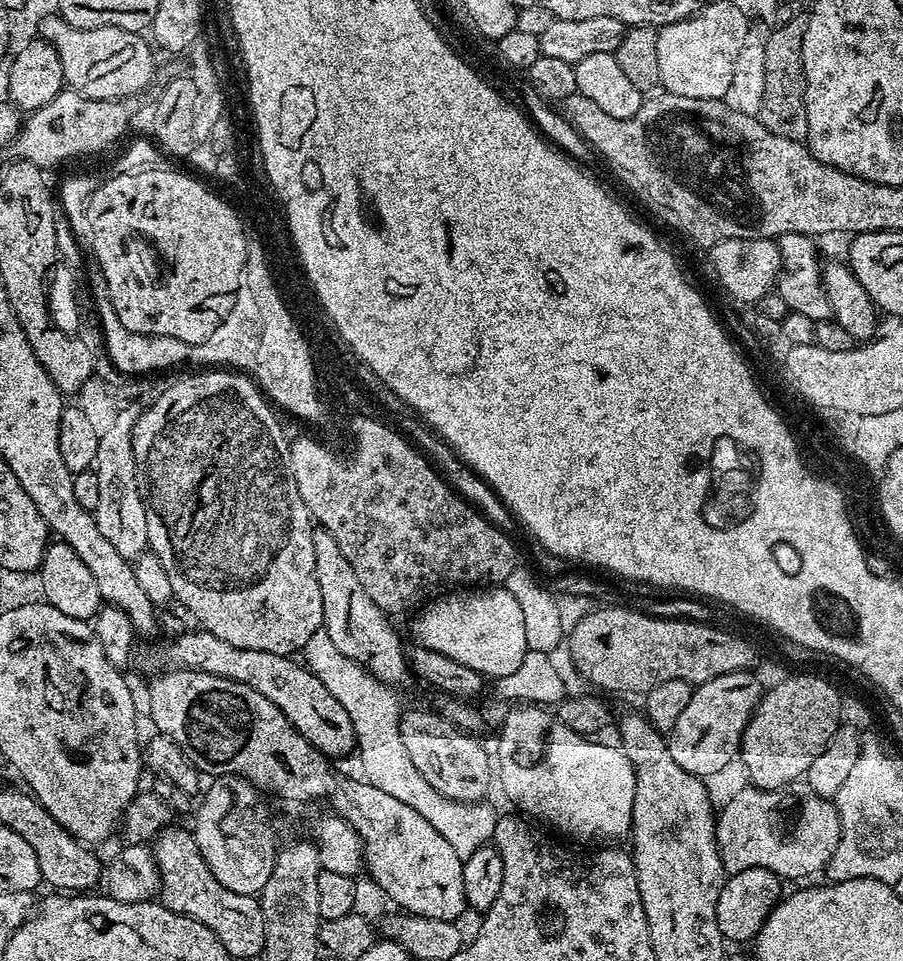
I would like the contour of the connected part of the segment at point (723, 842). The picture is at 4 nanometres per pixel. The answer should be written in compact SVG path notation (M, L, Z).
M748 786L745 789L733 800L726 801L716 818L716 845L725 873L732 876L750 867L765 867L785 881L804 880L815 872L823 873L830 858L834 858L834 850L838 850L840 819L835 803L811 793L804 808L798 806L800 820L796 829L792 834L782 834L778 818L771 808L771 800L760 796L758 788Z

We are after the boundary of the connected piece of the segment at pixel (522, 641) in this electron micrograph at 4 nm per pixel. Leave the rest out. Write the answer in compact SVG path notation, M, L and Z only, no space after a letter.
M504 586L449 591L421 607L415 616L412 632L419 647L438 650L438 654L446 654L446 658L470 666L470 670L481 672L485 678L514 674L529 651L522 609L518 599Z

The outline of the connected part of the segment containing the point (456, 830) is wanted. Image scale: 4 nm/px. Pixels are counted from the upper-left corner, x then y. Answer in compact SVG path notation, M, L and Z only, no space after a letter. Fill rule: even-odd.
M318 631L312 635L310 642L302 650L303 663L319 678L322 686L338 698L342 710L350 714L350 722L354 722L354 732L358 753L360 752L360 768L363 779L370 786L378 786L385 794L398 798L406 806L414 806L461 858L474 854L479 848L485 847L496 835L496 821L498 812L488 805L488 802L479 804L463 804L457 800L446 798L418 774L410 754L406 752L406 745L400 733L400 696L391 684L384 684L379 678L367 672L358 662L346 658L338 646L334 646L333 639L326 631Z

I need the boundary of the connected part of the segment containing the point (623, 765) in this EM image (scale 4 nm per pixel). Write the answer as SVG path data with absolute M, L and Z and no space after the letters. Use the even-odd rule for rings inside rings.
M519 705L513 708L516 709L507 714L502 724L496 758L499 785L501 782L507 798L517 807L515 809L539 823L544 822L545 827L552 826L556 831L580 840L594 840L600 844L627 837L632 827L636 775L623 749L584 737L543 707Z

